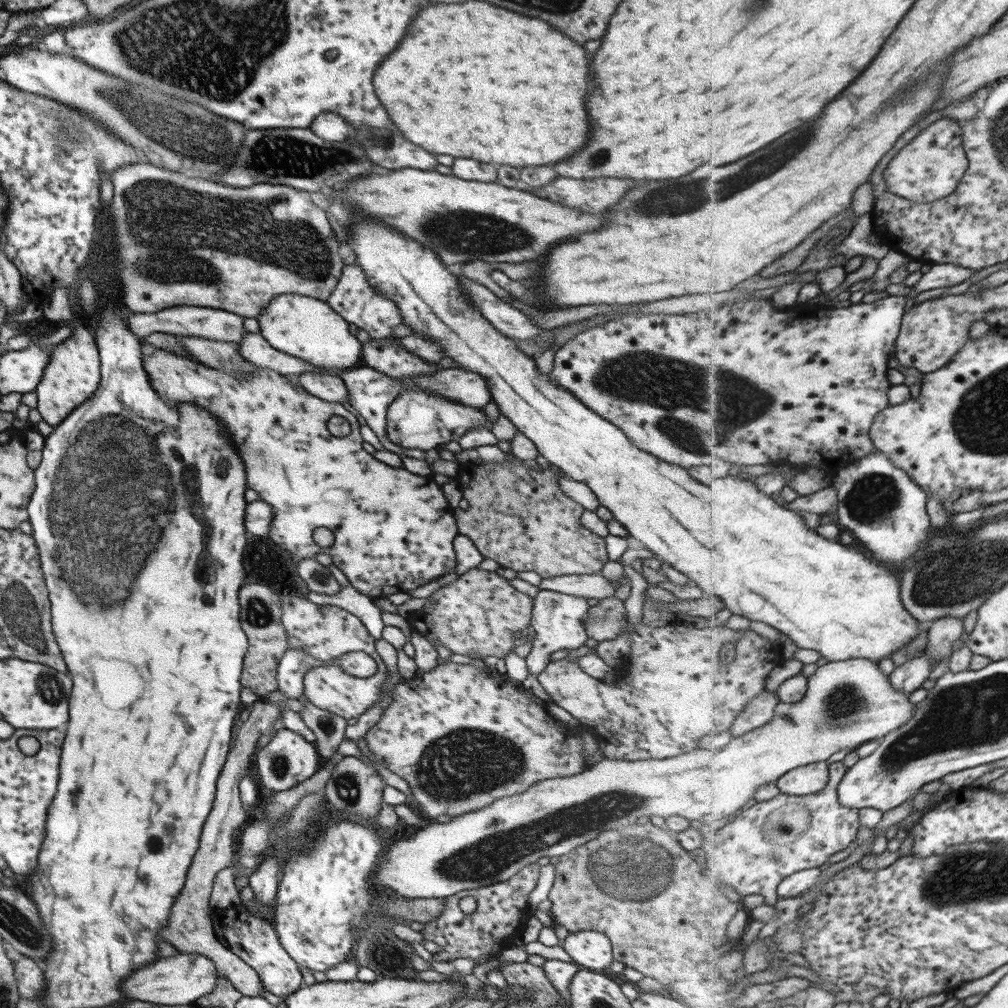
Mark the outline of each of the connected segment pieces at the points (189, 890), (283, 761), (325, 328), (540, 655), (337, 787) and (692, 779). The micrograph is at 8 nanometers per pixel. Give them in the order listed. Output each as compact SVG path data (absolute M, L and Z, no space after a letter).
M262 699L255 702L251 709L248 720L236 734L236 742L228 753L224 766L217 778L217 787L213 807L204 821L200 835L200 844L192 857L192 864L188 868L184 888L175 898L168 914L165 927L157 931L157 940L170 942L179 953L201 954L215 963L218 978L226 976L228 982L243 994L243 996L260 996L266 990L262 986L257 972L248 966L236 953L233 953L220 939L215 931L210 915L209 896L212 892L214 877L224 870L233 867L236 862L237 842L234 835L237 834L247 823L248 814L242 807L238 783L246 775L250 774L250 758L256 750L258 739L264 735L270 735L272 725L281 718L281 710L269 700Z
M286 728L273 734L268 744L258 754L255 754L255 757L260 773L260 786L271 793L285 791L304 782L315 774L318 770L318 763L321 762L315 743L304 740L298 732Z
M281 294L272 300L256 318L260 334L280 352L307 360L330 374L340 374L343 368L355 365L363 351L363 344L350 332L344 320L327 302L297 294Z
M540 590L538 596L534 599L530 624L534 628L536 637L532 645L532 651L525 658L529 675L521 684L538 698L545 701L549 698L537 676L548 666L551 655L560 650L574 651L580 649L580 646L584 645L586 640L589 639L583 627L583 620L591 607L590 604L588 605L587 600L576 596L572 597L570 594L548 590Z
M343 756L343 758L333 764L328 782L326 783L324 796L332 804L332 808L336 812L344 812L350 815L345 820L355 820L366 824L369 818L376 818L377 814L381 811L383 805L383 788L385 782L382 777L364 763L360 758L354 756Z
M860 658L846 662L829 662L811 676L809 691L804 700L790 704L781 702L774 722L742 738L725 739L719 743L718 764L716 764L716 754L710 754L710 764L704 766L702 758L698 758L696 762L698 772L694 772L694 758L692 758L692 776L690 776L686 753L665 759L627 761L603 758L600 762L588 766L580 774L541 780L520 794L505 796L480 810L454 816L454 819L448 823L434 823L423 828L415 828L411 837L404 835L402 839L397 838L383 854L380 867L374 873L373 888L374 884L376 886L380 884L382 888L389 890L382 895L390 897L446 899L466 889L480 888L508 880L522 868L538 862L542 857L566 855L572 850L577 850L584 843L590 843L591 840L598 839L614 829L625 831L627 826L634 825L641 816L656 815L664 819L684 817L693 823L694 812L696 812L696 823L702 816L728 818L732 814L738 814L740 810L745 810L744 804L748 804L750 800L754 801L754 796L763 786L779 781L796 768L830 760L834 754L842 750L856 751L871 740L884 740L895 731L904 729L919 710L919 706L913 703L911 695L899 691L891 675L882 671L879 664L872 660Z

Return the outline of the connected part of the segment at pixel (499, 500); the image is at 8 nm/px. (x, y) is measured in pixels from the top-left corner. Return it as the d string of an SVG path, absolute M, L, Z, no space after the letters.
M517 459L515 463L459 463L459 471L455 476L468 501L467 510L457 510L458 535L463 534L476 545L483 558L495 560L504 568L512 568L517 572L536 572L545 577L566 575L589 575L598 573L609 561L605 547L605 538L594 534L581 523L585 511L578 502L566 497L558 485L562 475L557 470L542 469L536 471Z

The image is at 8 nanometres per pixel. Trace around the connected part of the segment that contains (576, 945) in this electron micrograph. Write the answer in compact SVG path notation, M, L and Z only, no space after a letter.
M593 929L571 932L560 945L580 968L605 972L614 960L610 939Z

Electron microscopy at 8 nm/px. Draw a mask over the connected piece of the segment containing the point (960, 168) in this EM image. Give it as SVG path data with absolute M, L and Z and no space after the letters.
M954 119L936 122L890 162L886 170L888 189L918 203L936 202L955 194L971 167L964 144L964 128L960 123Z

